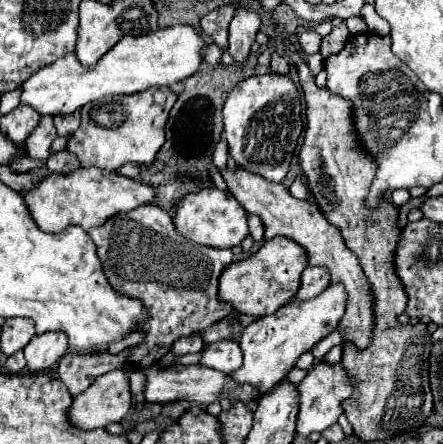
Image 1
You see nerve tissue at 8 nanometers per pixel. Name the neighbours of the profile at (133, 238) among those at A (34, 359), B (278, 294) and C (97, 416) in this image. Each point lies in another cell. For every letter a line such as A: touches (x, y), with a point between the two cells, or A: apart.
A: touches (61, 358)
B: touches (218, 288)
C: touches (95, 379)

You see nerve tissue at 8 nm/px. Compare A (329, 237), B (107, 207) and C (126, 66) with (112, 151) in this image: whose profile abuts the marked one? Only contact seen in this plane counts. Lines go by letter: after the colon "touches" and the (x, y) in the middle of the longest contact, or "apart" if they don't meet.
A: apart
B: touches (99, 167)
C: touches (127, 94)

